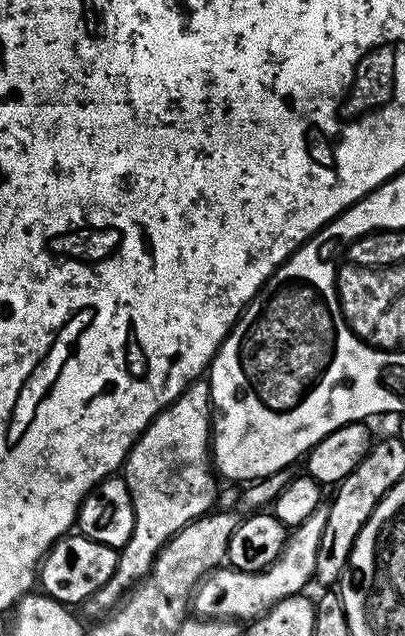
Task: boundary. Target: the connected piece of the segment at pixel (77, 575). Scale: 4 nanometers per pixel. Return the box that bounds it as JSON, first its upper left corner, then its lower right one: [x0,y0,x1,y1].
[37,534,119,606]

